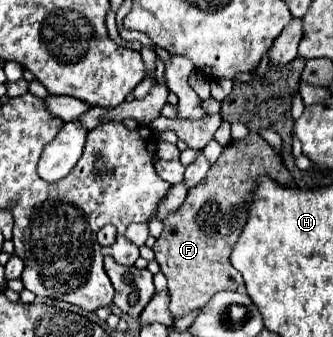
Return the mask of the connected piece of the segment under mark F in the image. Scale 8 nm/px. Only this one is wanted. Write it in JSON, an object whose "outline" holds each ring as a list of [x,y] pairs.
{"outline":[[[250,131],[244,141],[232,141],[224,147],[222,155],[208,171],[208,177],[192,187],[182,207],[164,219],[164,231],[152,249],[168,279],[170,311],[176,319],[204,307],[214,293],[234,291],[242,283],[240,273],[230,263],[230,253],[246,223],[246,201],[250,205],[260,175],[270,175],[278,183],[296,187],[274,149],[252,149]]]}

